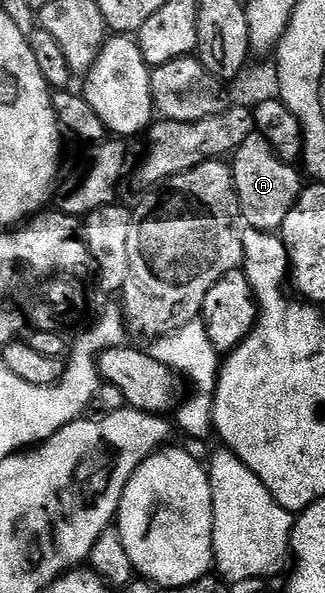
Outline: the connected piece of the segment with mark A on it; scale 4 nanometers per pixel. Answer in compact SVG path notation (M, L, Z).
M258 132L252 133L250 139L246 139L246 143L242 143L242 147L231 154L230 164L243 224L263 233L276 233L282 223L286 223L290 207L298 203L302 188L301 170L296 165L282 163L274 147L270 147L270 143L266 143L266 139Z

